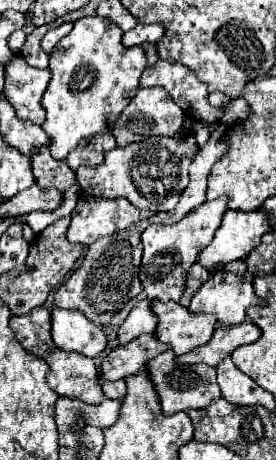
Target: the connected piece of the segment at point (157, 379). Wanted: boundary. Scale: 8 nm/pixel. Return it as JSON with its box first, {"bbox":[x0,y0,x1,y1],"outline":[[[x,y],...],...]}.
{"bbox":[147,350,221,416],"outline":[[[171,350],[155,356],[147,366],[147,374],[151,376],[151,382],[155,386],[155,392],[159,396],[159,404],[163,414],[171,416],[181,410],[191,410],[191,408],[205,408],[211,400],[217,400],[221,396],[219,386],[217,386],[217,372],[215,368],[207,364],[175,364],[175,354]]]}

